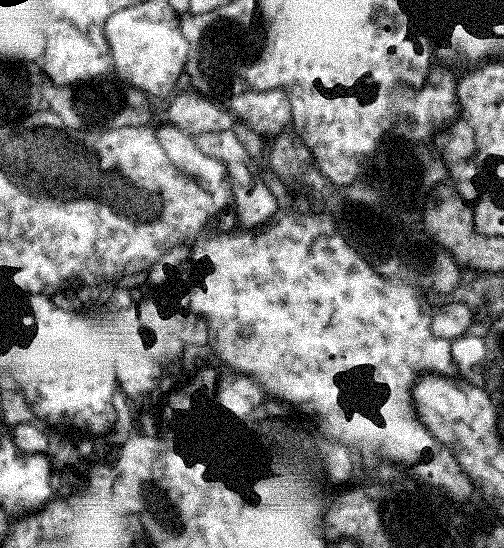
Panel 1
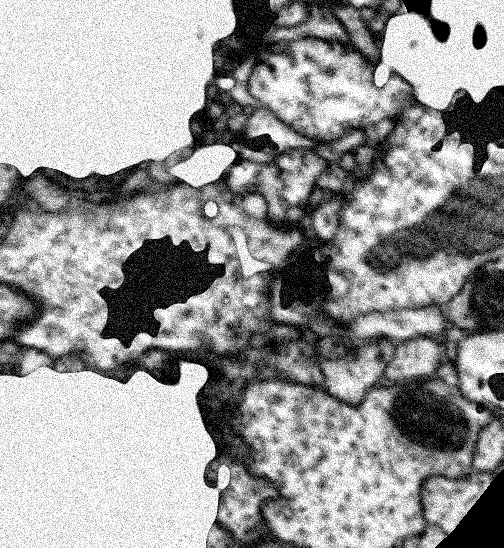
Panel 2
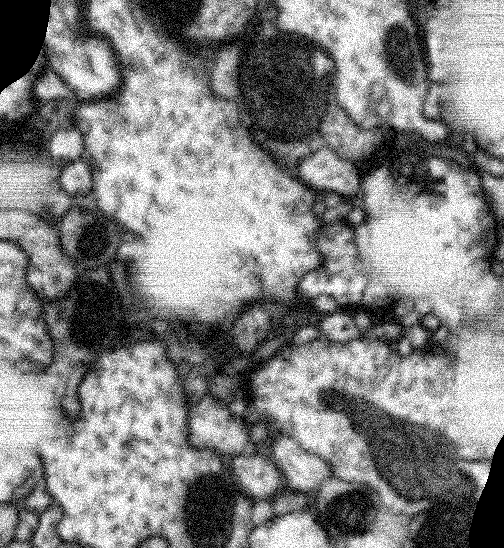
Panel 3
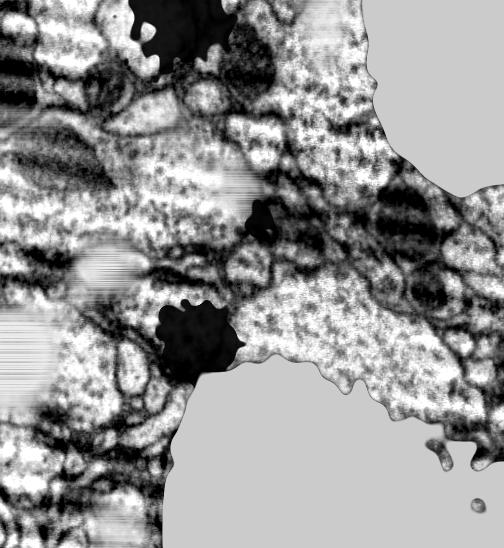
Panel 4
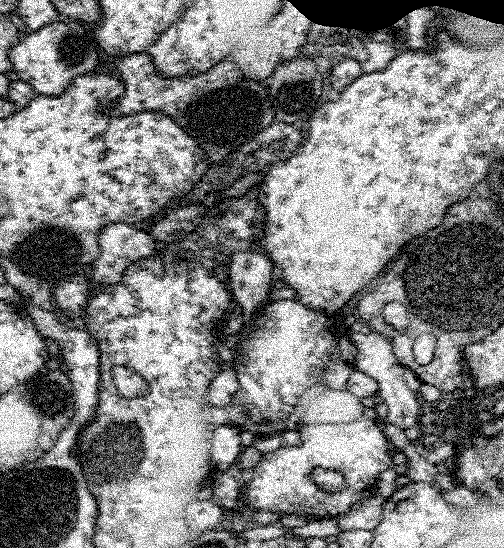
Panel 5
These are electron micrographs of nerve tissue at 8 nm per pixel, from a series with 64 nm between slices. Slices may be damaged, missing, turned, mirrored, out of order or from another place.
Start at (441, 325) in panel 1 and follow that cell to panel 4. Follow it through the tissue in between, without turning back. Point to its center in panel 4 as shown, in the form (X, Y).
(459, 339)

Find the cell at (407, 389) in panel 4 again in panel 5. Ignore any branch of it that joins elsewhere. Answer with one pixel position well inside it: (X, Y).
(381, 165)

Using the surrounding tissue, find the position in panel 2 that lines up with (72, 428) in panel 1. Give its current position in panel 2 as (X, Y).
(273, 53)

